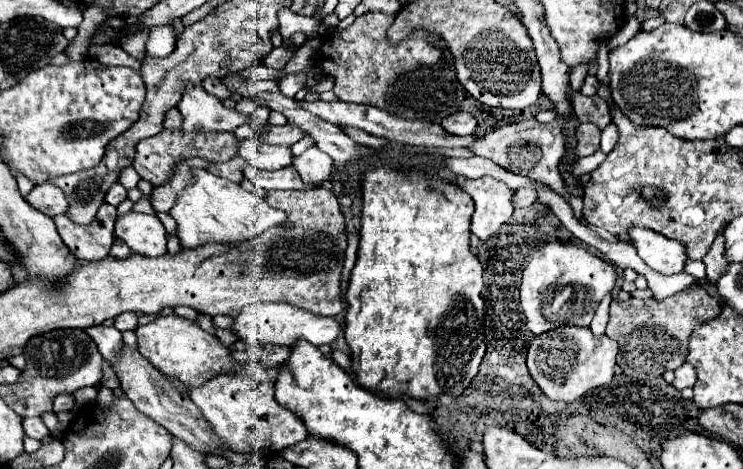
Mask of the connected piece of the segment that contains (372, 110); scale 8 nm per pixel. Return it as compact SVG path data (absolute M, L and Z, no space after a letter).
M301 101L299 103L305 111L321 117L327 123L339 125L339 127L357 127L363 129L371 135L377 137L385 137L393 143L401 143L401 145L423 145L423 147L469 147L475 139L475 135L471 137L455 137L451 133L445 133L445 129L441 125L435 123L425 123L425 121L407 121L395 115L389 115L387 111L381 111L377 107L367 107L367 105L357 105L357 103L341 103L341 101L333 101L333 103L323 103L323 101Z

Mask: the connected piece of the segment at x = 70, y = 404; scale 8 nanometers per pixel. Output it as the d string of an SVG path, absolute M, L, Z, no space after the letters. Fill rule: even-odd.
M57 395L53 401L53 411L61 413L61 411L71 411L75 407L75 401L71 395Z

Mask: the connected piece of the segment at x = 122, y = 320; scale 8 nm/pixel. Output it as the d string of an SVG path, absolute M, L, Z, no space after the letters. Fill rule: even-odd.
M125 313L125 315L117 315L117 319L115 319L115 323L113 323L119 331L127 331L127 329L131 329L131 331L135 331L137 329L137 315L135 313Z

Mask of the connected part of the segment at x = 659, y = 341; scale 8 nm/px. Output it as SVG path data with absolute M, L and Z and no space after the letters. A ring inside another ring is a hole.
M691 287L683 293L667 297L663 301L647 299L647 315L641 305L633 301L611 301L611 319L605 335L619 343L617 365L623 369L623 375L633 379L651 379L659 377L669 369L679 369L687 359L689 335L697 325L703 325L715 319L721 313L721 305L701 287Z

